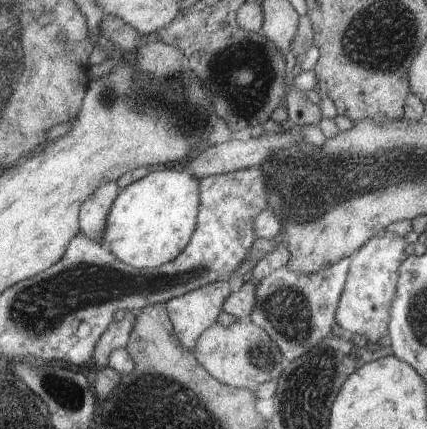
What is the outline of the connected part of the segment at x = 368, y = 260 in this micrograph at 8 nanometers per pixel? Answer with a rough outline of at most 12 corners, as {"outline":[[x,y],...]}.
{"outline":[[400,235],[352,255],[338,325],[370,343],[388,335],[400,269]]}

